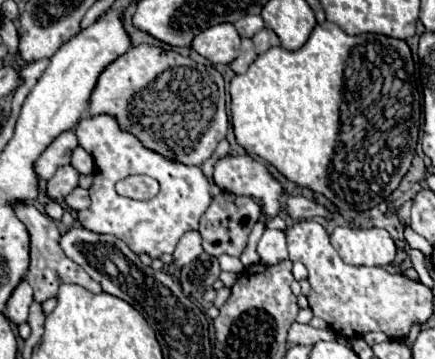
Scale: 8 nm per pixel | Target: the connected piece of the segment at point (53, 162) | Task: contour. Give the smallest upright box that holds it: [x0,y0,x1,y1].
[35,131,79,179]

